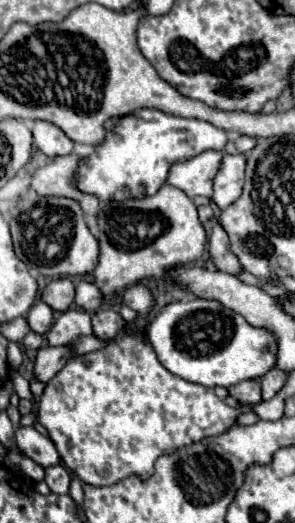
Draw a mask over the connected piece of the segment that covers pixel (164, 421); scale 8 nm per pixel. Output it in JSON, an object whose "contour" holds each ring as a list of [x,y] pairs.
{"contour":[[[112,310],[96,312],[92,316],[92,326],[98,338],[108,340],[108,346],[70,360],[48,382],[38,406],[38,424],[48,430],[50,440],[54,442],[66,468],[76,472],[76,476],[86,484],[110,486],[130,474],[148,478],[158,456],[164,452],[174,452],[176,448],[192,444],[204,436],[216,436],[236,424],[238,416],[238,412],[226,406],[212,388],[172,376],[156,360],[152,346],[144,340],[144,332],[126,334],[122,330],[124,324],[126,322],[122,316]]]}

